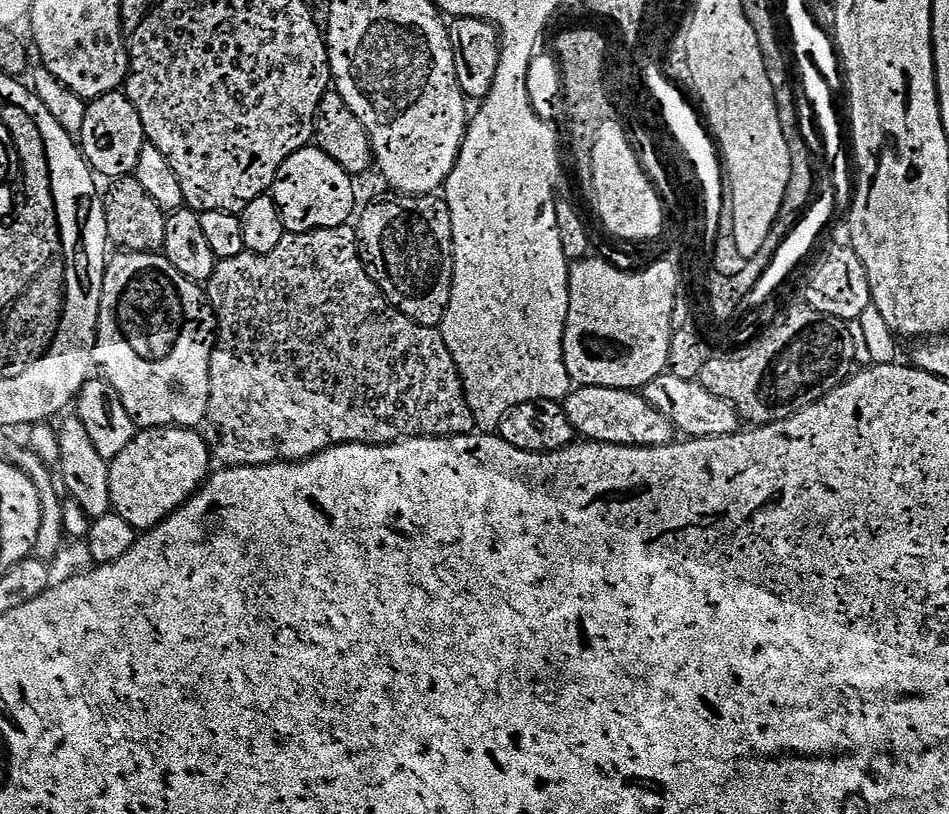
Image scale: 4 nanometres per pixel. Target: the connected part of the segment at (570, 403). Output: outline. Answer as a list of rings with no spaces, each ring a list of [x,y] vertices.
[[[586,384],[569,392],[563,406],[573,429],[592,442],[647,446],[671,444],[674,440],[671,421],[652,406],[643,394],[630,388],[603,388],[597,384]]]

